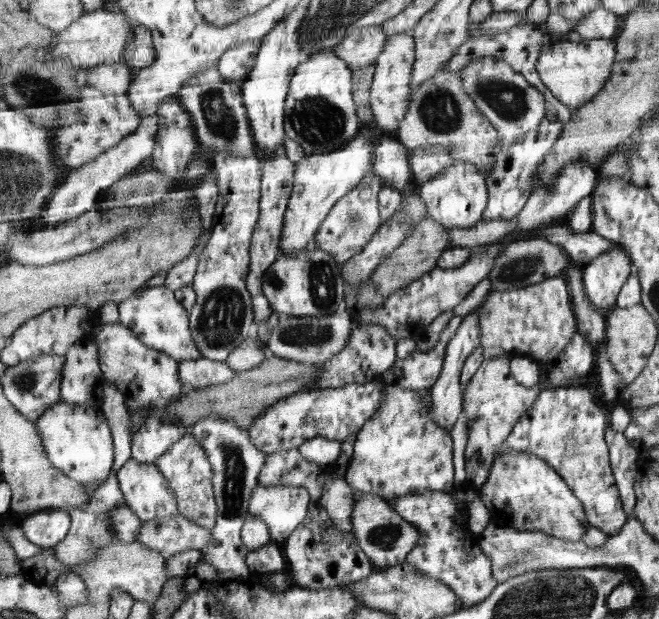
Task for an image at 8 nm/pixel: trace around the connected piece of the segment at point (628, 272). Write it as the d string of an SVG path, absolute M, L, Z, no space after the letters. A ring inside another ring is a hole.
M621 244L584 266L585 292L589 301L607 314L616 307L618 295L635 273L633 254Z

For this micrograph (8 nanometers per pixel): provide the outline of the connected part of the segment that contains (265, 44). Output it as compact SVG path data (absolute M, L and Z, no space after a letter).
M304 2L294 7L272 31L268 31L261 38L261 50L258 51L252 70L241 85L241 95L245 101L245 107L248 112L249 122L252 125L253 139L256 141L257 154L262 161L264 158L270 158L278 146L285 144L285 100L289 94L289 84L302 61L307 59L306 54L301 49L300 28L302 20L307 13L309 2Z

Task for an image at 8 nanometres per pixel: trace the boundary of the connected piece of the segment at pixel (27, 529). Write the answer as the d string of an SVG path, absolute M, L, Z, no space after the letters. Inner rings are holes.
M49 509L30 514L20 527L30 542L50 549L62 543L72 530L72 517L68 511Z

